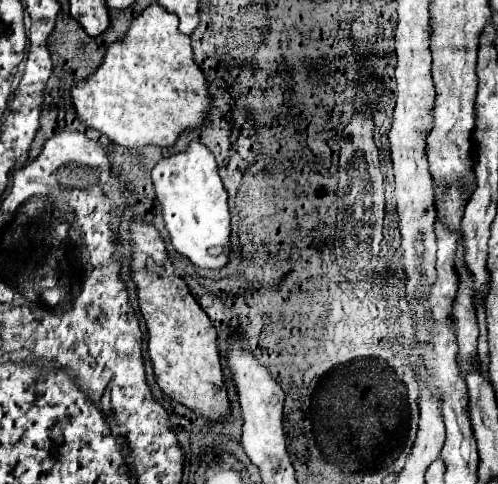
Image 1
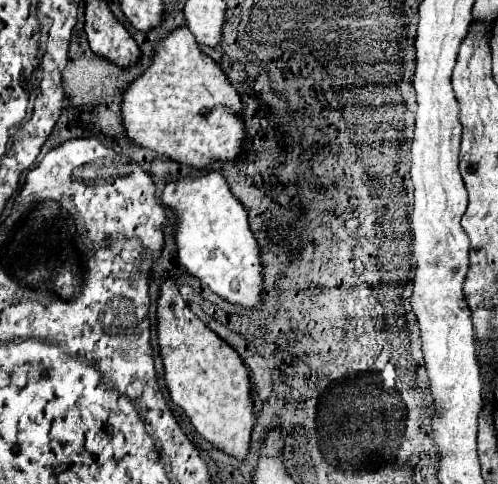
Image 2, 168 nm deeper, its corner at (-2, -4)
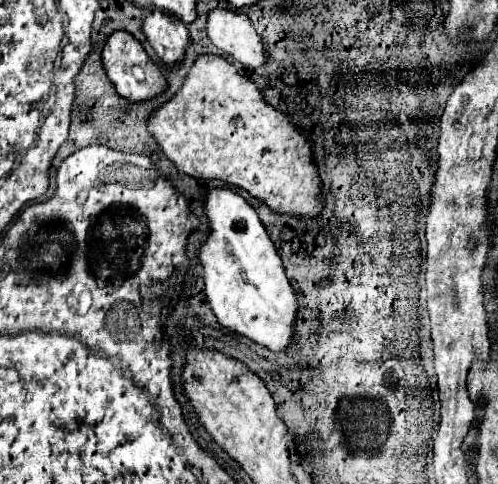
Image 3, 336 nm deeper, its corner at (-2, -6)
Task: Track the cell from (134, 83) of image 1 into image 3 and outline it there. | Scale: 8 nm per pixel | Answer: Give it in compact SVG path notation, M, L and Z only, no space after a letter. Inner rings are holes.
M196 56L192 72L188 72L182 88L168 102L154 110L154 114L146 122L146 128L154 136L166 158L174 162L174 166L182 174L202 180L222 180L226 184L238 186L278 212L288 212L296 216L318 216L322 210L322 202L318 196L320 178L310 160L310 144L288 118L284 118L278 110L270 108L262 100L256 84L252 84L222 56Z

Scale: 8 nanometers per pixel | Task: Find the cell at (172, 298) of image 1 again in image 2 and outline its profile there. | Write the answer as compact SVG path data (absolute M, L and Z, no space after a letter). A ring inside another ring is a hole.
M172 278L164 280L158 298L158 340L172 402L186 412L194 428L210 444L236 460L246 460L252 428L258 418L254 412L250 370L238 352L188 308Z

